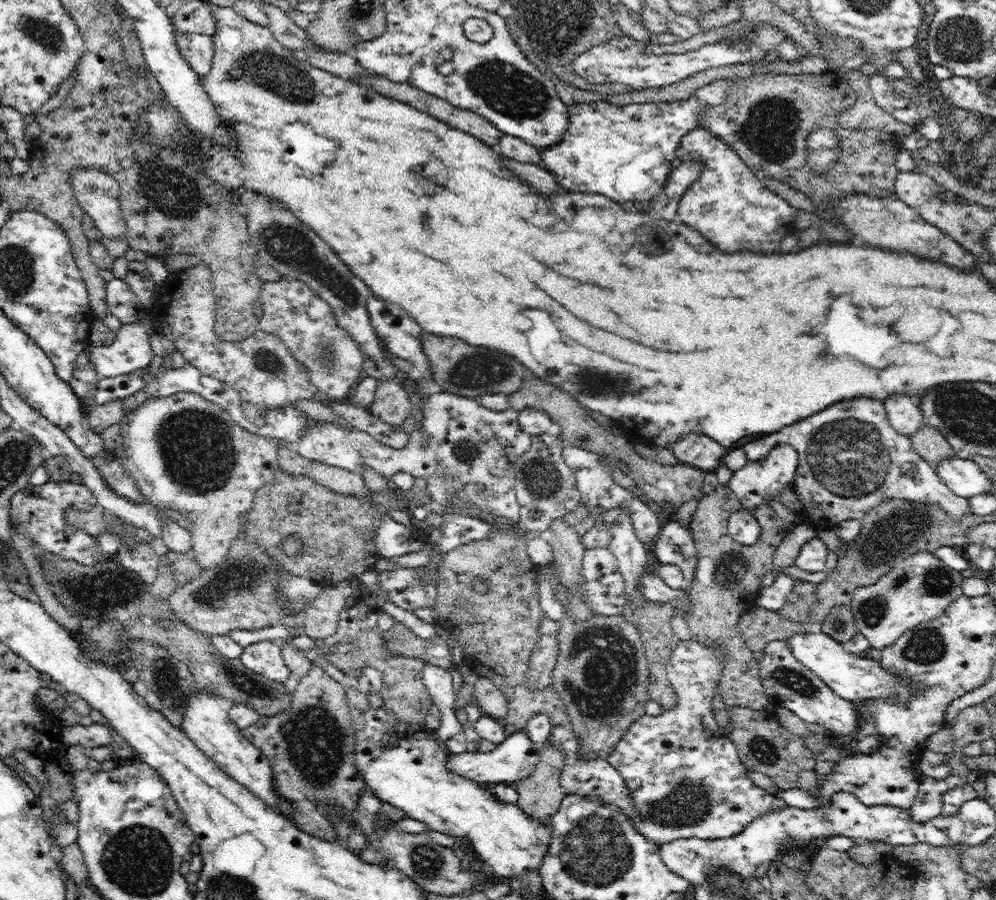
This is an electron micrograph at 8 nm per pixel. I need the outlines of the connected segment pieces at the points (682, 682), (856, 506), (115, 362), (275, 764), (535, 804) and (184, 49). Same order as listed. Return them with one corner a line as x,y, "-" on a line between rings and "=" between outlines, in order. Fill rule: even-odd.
692,638
682,640
672,652
666,668
677,703
658,716
645,712
628,727
606,758
622,775
630,791
634,810
625,814
636,827
636,831
658,847
678,839
716,840
741,834
751,821
756,821
756,818
768,812
785,810
787,805
784,800
758,788
748,778
749,769
740,760
736,745
729,737
727,729
718,725
712,713
712,701
718,692
720,674
724,668
722,649
=
858,398
830,406
828,410
794,422
782,430
771,433
743,446
749,461
759,461
770,454
779,444
792,446
799,455
799,465
793,480
796,494
802,501
801,514
805,524
814,528
833,529
839,522
848,519
863,519
864,515
887,500
908,500
937,504
950,517
966,518
971,513
968,497
954,494
940,479
940,475
912,447
910,438
896,433
886,414
884,402
872,398
=
146,310
138,321
122,325
110,346
97,345
87,350
100,379
146,370
154,360
149,344
149,327
154,318
=
314,657
313,666
308,671
308,674
304,676
304,678
300,679
298,682
298,686
296,686
296,690
291,694
292,698
290,701
290,706
283,710
281,713
275,714
274,716
261,715
261,717
248,726
248,728
243,729
244,736
254,745
256,748
262,751
262,754
266,758
268,758
268,762
271,766
272,771
272,787
276,789
276,794
278,797
283,797
284,801
294,809
294,814
292,814
291,822
300,830
307,832
308,834
317,836
322,840
326,840
327,842
331,842
337,840
336,831
335,831
335,820
333,820
333,816
329,814
329,809
334,809
340,819
342,821
346,821
346,823
350,823
350,827
354,827
357,824
356,818
359,812
358,806
359,801
361,800
361,795
363,794
363,789
367,786
367,783
364,781
362,773
360,773
360,769
356,767
356,729
354,729
354,723
352,723
352,708
348,704
347,699
347,690
339,683
336,682
331,676
328,676
324,672
323,668
320,668
318,665
317,658
=
551,744
538,747
539,758
532,773
522,782
514,784
520,808
531,818
551,826
552,816
560,808
566,794
562,791
560,775
564,766
564,755
=
175,28
174,34
180,53
192,67
192,70
201,77
207,76
211,70
215,53
213,38
206,35
197,36
188,32
180,32

